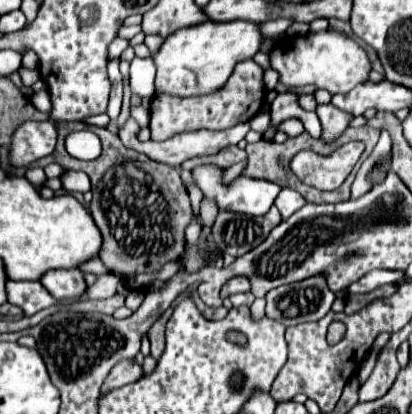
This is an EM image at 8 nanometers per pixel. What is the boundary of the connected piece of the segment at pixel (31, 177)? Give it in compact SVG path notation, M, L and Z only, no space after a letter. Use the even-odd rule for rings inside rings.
M31 167L26 170L25 178L36 187L43 187L43 184L47 179L44 170L40 167L32 167L31 169L30 168Z

